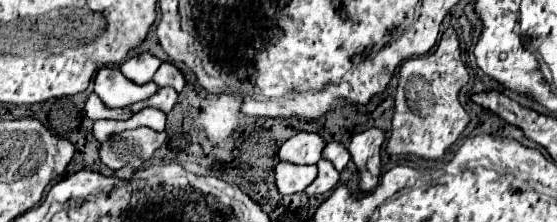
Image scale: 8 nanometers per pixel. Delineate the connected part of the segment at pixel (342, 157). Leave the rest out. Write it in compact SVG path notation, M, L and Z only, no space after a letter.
M329 142L325 148L323 148L323 152L321 152L321 158L325 158L325 160L329 160L339 172L347 166L347 162L349 162L349 152L347 152L347 148L343 146L343 144L339 144L339 142Z

